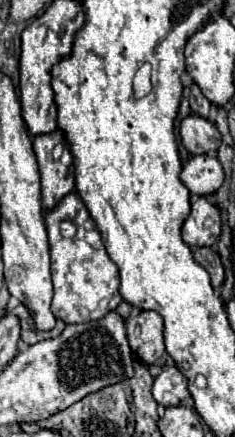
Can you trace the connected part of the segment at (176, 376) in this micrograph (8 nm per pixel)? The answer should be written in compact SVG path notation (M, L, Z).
M176 366L164 368L160 372L160 376L156 376L154 386L152 386L152 394L154 394L154 400L164 408L192 406L192 396L188 392L188 380L184 378L184 374Z

